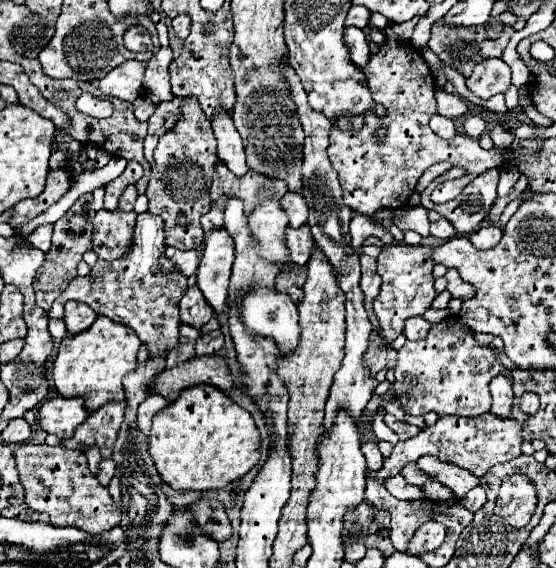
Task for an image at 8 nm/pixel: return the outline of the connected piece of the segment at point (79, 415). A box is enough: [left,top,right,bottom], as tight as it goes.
[39,399,87,439]

